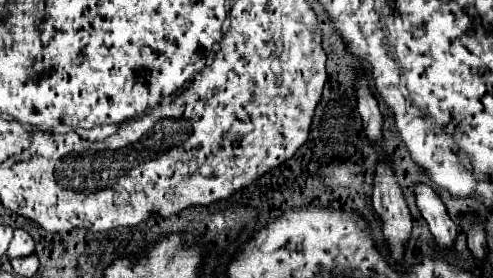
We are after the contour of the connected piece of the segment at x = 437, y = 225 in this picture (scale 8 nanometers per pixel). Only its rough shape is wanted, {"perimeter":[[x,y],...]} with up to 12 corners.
{"perimeter":[[416,183],[416,205],[440,247],[452,245],[456,225],[430,185]]}

